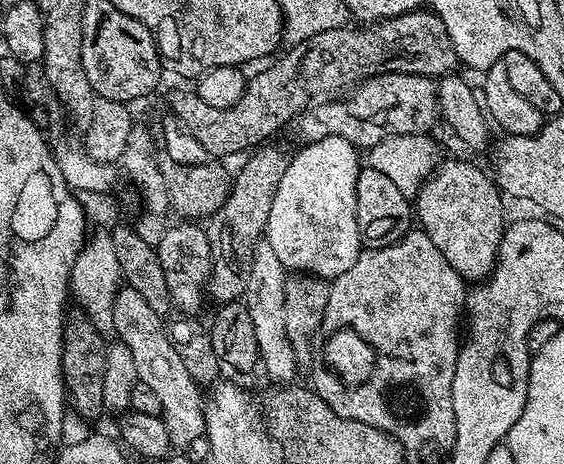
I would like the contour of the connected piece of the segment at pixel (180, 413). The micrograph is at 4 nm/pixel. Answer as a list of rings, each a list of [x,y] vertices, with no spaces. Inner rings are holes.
[[[127,285],[121,286],[120,292],[116,294],[112,312],[114,313],[112,331],[115,338],[124,343],[126,349],[130,349],[134,357],[134,366],[138,368],[139,382],[154,389],[158,401],[162,401],[160,415],[170,433],[173,448],[187,448],[184,447],[187,443],[192,443],[204,435],[204,399],[194,377],[186,373],[186,365],[182,365],[178,349],[170,345],[165,320],[158,313],[154,313],[150,305],[146,305],[142,293]]]

